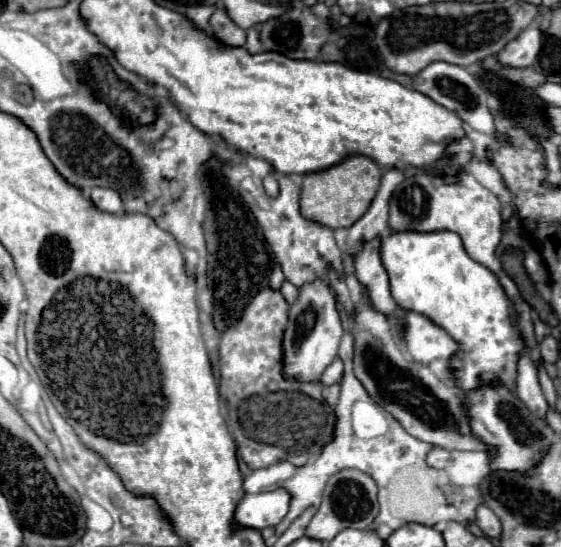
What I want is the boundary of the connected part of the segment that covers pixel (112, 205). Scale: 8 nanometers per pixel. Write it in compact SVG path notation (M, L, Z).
M96 186L96 188L90 190L90 198L92 198L92 202L94 202L100 210L108 210L108 212L112 212L112 214L118 214L118 212L124 210L124 208L122 208L122 198L120 198L120 194L118 194L116 190L112 190L112 188Z

